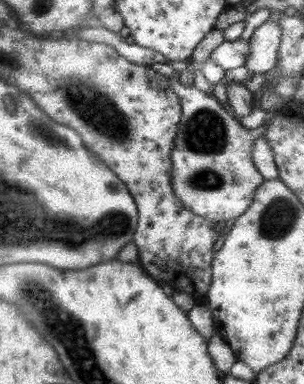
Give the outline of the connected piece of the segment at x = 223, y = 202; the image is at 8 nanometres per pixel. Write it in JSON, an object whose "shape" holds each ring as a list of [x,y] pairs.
{"shape":[[[176,73],[170,79],[171,88],[178,96],[181,105],[181,123],[179,123],[171,151],[173,193],[192,213],[222,225],[229,219],[240,217],[246,211],[254,199],[258,186],[265,180],[255,168],[253,147],[254,140],[266,133],[268,124],[264,123],[255,129],[247,129],[238,123],[237,117],[228,113],[211,93],[206,93],[195,86],[182,85]]]}

